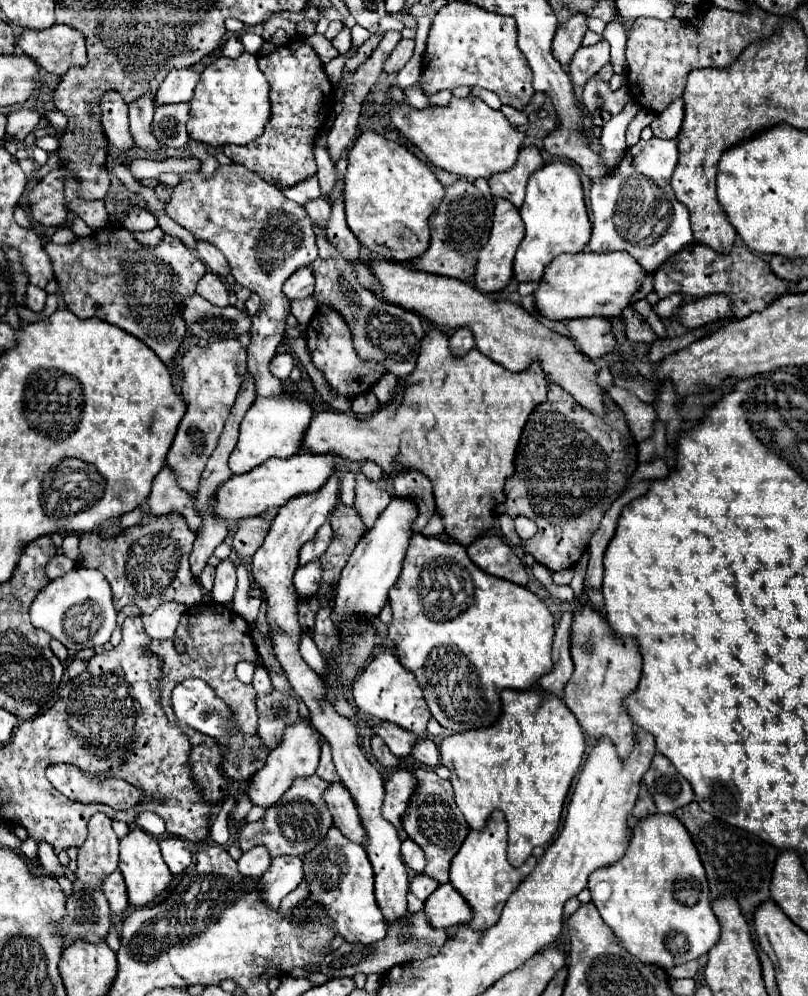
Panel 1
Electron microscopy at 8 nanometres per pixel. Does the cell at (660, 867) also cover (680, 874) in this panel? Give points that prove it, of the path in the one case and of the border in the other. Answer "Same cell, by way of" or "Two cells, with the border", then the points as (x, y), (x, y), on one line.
Same cell, by way of (667, 875)

